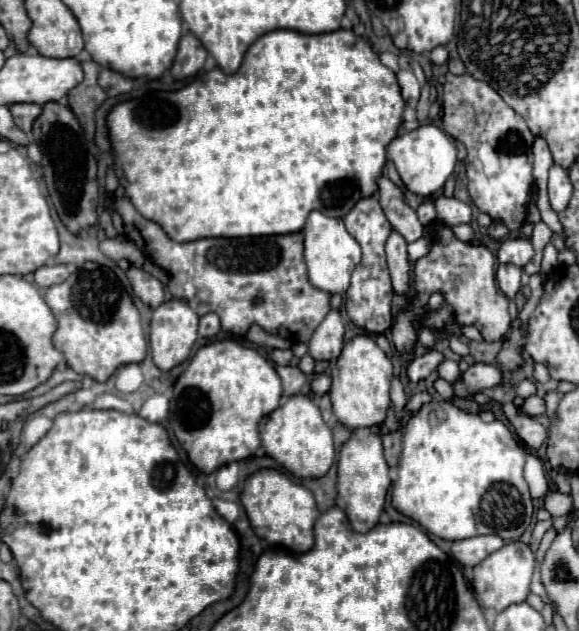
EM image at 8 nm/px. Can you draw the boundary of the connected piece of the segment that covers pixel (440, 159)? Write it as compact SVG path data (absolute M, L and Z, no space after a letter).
M423 124L421 128L407 132L407 134L399 134L389 146L387 146L387 154L391 158L391 162L395 164L403 184L407 186L407 190L411 190L413 194L427 198L419 208L417 208L417 216L421 220L423 226L431 224L437 216L435 210L435 200L431 200L431 196L435 196L437 192L443 190L445 182L449 180L449 176L455 170L457 164L457 146L453 144L453 138L449 138L441 128L431 126L431 124Z

